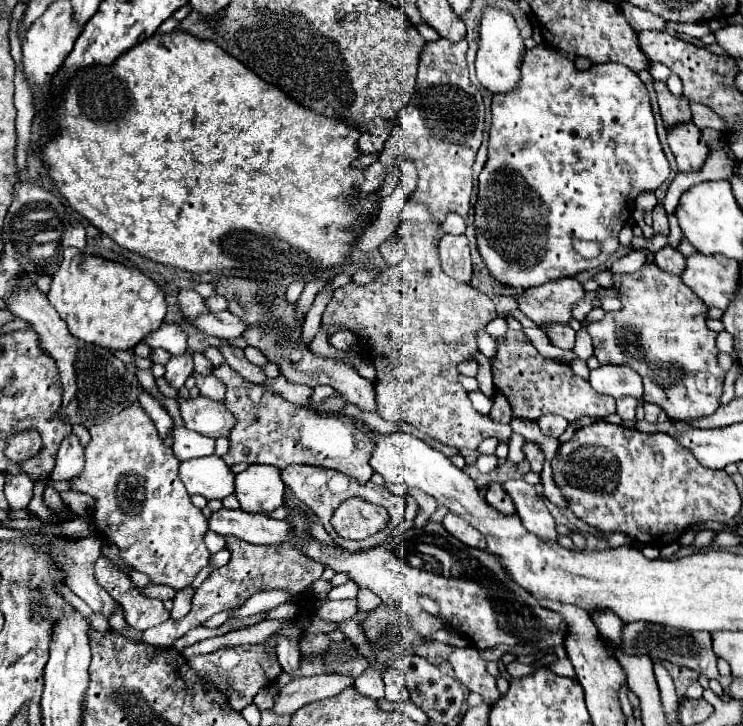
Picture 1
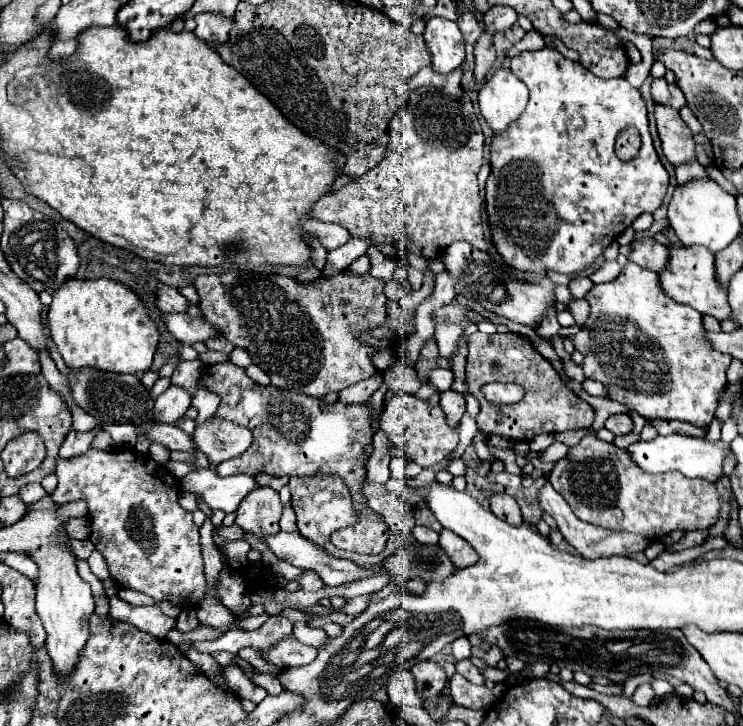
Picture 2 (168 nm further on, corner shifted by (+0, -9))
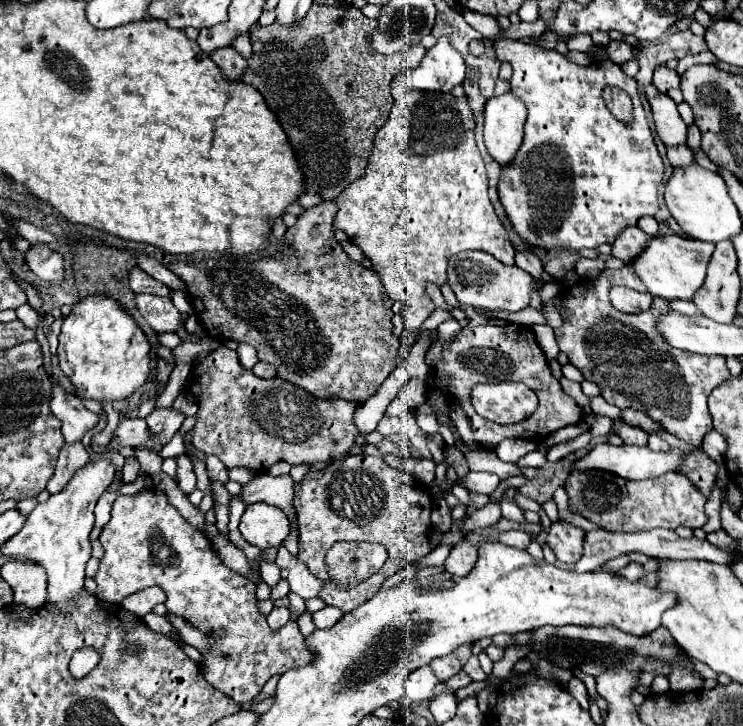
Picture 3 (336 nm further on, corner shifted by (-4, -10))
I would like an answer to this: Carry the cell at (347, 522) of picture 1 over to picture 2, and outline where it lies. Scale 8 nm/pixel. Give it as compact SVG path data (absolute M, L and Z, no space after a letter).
M231 361L211 365L201 375L201 385L221 397L217 415L231 419L233 423L251 429L253 445L241 453L241 457L229 459L217 466L220 477L237 475L257 475L269 473L273 477L307 477L321 473L339 475L353 497L353 507L357 511L357 523L339 529L331 535L331 543L339 549L355 553L381 553L389 539L389 529L385 521L367 507L363 495L365 459L367 445L373 443L373 429L369 425L369 409L365 405L327 405L323 399L307 397L303 393L281 391L277 387L261 387L253 383L243 367Z

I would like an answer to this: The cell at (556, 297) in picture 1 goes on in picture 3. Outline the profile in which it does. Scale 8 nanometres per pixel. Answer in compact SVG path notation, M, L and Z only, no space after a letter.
M467 250L449 258L447 284L455 292L457 300L465 306L481 306L485 310L505 310L517 312L529 306L529 294L533 278L517 266L505 266L487 252Z

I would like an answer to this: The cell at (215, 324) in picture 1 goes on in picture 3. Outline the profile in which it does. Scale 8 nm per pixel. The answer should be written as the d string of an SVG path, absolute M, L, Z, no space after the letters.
M135 294L137 308L147 324L155 332L175 332L179 326L179 310L173 306L169 298L153 296L153 294Z

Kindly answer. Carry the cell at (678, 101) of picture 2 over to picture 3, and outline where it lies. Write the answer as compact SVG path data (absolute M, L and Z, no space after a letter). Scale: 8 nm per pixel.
M665 64L657 66L653 72L653 84L657 86L657 90L661 90L663 94L671 96L677 104L683 102L681 90L679 90L679 74L675 70L669 70Z

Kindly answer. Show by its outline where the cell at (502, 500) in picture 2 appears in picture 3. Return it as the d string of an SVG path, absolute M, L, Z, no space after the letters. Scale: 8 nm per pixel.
M511 530L511 532L501 532L497 536L497 540L501 540L501 544L509 544L513 548L527 548L531 542L531 536L521 530Z

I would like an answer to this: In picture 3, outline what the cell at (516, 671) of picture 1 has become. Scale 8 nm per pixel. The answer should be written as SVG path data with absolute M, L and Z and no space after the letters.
M475 654L467 660L467 664L463 666L463 670L465 670L465 674L467 674L473 682L481 682L481 680L485 680L485 678L487 678L487 676L485 676L485 672L481 670L481 666L479 666L479 660L477 660L477 656L475 656Z

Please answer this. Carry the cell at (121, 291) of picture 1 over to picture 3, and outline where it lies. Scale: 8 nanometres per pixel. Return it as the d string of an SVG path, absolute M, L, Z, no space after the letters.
M89 296L73 306L73 312L63 320L59 334L59 366L71 380L75 396L97 402L117 402L133 396L149 376L149 340L135 320L107 296Z

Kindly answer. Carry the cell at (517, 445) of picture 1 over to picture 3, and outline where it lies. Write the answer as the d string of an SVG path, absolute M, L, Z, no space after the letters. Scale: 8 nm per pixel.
M467 472L463 478L457 478L457 484L467 488L469 492L487 494L487 496L499 486L499 482L501 480L495 474L487 474L487 472Z

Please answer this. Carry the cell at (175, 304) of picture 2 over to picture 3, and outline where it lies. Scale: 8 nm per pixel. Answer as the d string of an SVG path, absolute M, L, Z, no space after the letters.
M133 268L129 272L129 286L133 292L143 292L143 294L155 294L155 296L169 296L169 288L161 282L157 282L155 278L151 278L149 274L145 274L141 268Z

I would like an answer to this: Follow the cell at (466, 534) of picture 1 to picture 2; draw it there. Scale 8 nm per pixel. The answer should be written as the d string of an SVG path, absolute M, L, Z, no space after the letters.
M449 529L441 531L439 545L445 549L445 553L451 557L451 561L457 569L477 563L477 553L473 551L473 547L469 547L469 543L465 543L465 539L461 539L459 535L455 535Z

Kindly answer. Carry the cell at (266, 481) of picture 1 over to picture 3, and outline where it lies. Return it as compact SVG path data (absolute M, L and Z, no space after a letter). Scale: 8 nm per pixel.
M257 502L247 506L239 530L249 544L261 550L279 548L289 534L289 520L277 506Z

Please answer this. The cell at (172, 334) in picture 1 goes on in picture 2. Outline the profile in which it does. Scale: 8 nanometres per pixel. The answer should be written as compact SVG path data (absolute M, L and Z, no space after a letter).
M197 383L197 391L195 391L193 399L191 399L191 405L197 407L197 411L199 411L197 421L213 417L217 407L219 407L219 401L221 401L221 397L217 393L213 393L213 391L205 389L201 383Z

